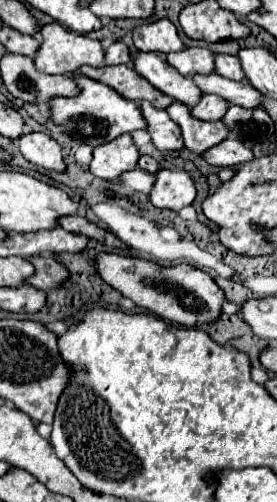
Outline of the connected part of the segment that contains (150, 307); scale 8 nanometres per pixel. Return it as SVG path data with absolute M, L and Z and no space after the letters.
M99 253L95 257L95 269L105 283L109 283L121 295L129 297L135 305L159 315L161 319L167 319L171 323L185 325L185 327L199 327L201 323L215 321L225 301L223 291L217 287L211 275L187 263L163 267L139 257Z

